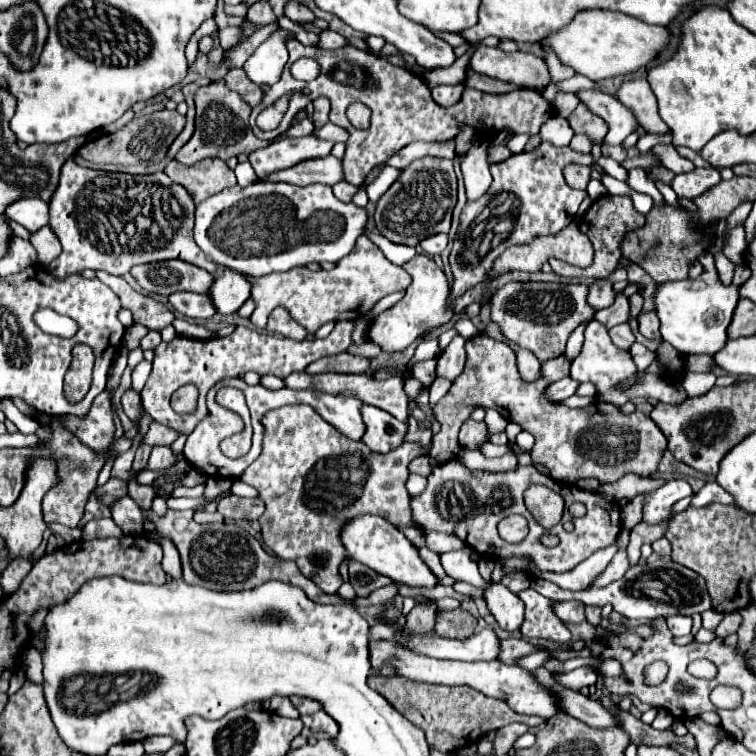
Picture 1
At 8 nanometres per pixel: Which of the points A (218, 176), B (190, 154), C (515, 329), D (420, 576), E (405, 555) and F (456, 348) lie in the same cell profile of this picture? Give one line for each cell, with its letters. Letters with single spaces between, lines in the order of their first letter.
A
B
C
D E
F

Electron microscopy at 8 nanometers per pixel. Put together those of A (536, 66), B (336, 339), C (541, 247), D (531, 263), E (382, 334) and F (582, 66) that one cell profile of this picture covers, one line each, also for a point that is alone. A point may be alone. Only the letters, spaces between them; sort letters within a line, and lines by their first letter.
A
B
C D
E
F

